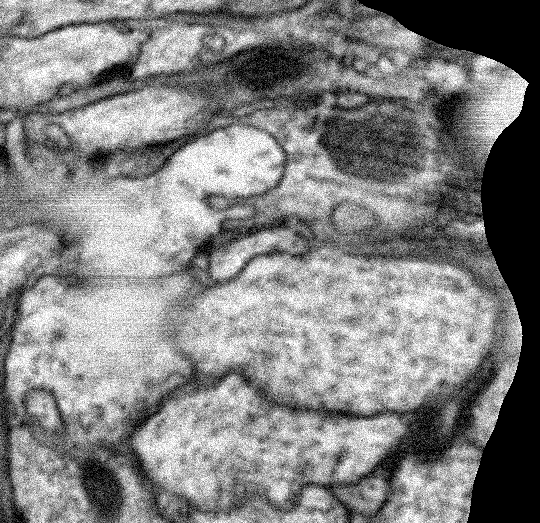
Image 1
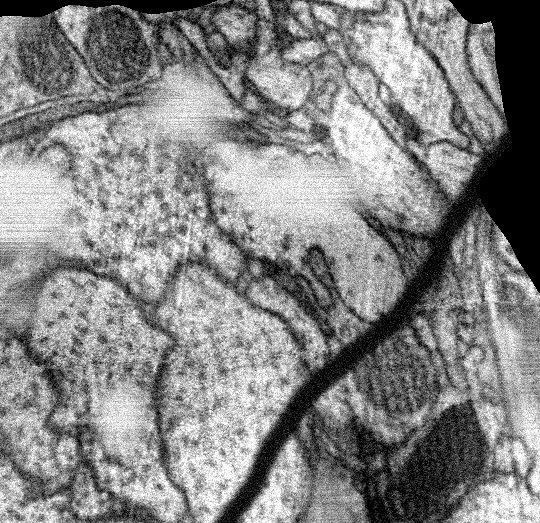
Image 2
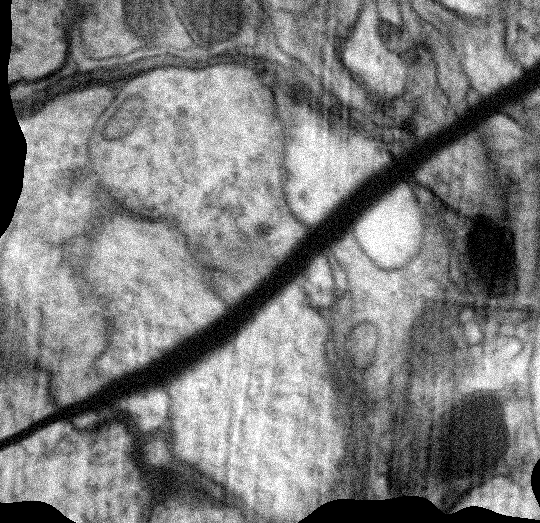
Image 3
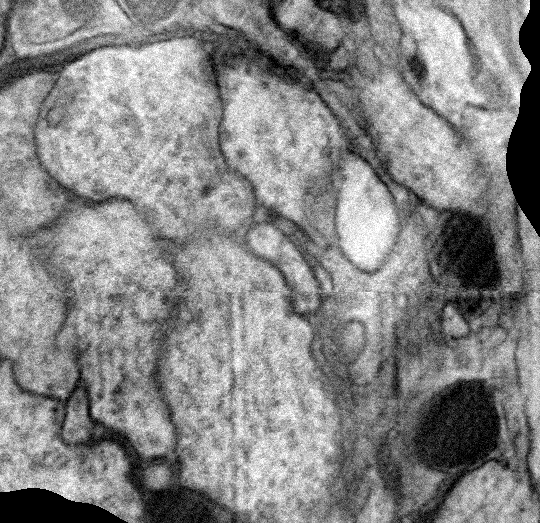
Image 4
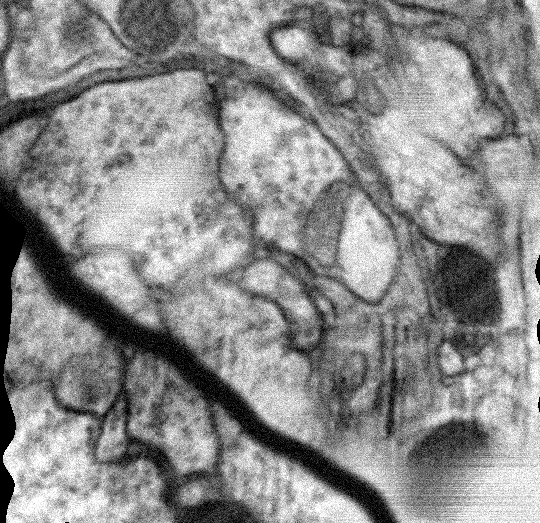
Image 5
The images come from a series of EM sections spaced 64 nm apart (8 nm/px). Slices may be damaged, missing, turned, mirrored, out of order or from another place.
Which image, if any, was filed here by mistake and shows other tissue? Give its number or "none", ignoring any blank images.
none

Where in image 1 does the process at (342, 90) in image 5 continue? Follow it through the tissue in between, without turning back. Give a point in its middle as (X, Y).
(82, 176)

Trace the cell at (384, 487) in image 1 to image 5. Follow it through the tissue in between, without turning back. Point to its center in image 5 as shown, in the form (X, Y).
(113, 444)

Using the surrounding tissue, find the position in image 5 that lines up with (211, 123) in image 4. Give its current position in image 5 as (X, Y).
(211, 156)

